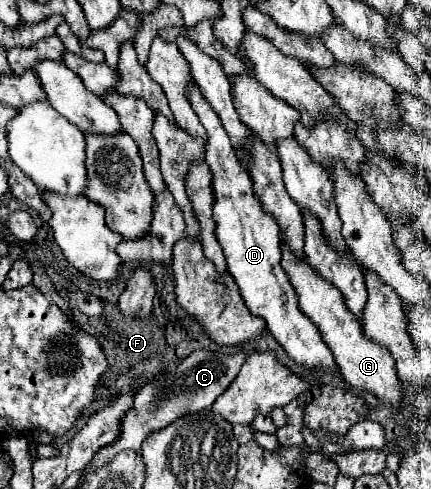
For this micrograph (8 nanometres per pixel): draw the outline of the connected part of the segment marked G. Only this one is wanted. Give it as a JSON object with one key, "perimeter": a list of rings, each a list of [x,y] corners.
{"perimeter":[[[281,236],[281,246],[283,246],[281,248],[281,252],[283,252],[281,266],[283,266],[291,286],[297,292],[299,308],[319,328],[321,338],[333,352],[335,364],[339,366],[343,380],[347,380],[353,388],[373,392],[377,398],[399,408],[401,392],[399,392],[397,370],[395,370],[395,362],[393,362],[391,354],[383,346],[373,344],[373,340],[365,338],[361,322],[357,322],[357,318],[353,318],[353,312],[345,306],[345,300],[341,298],[341,292],[331,282],[325,282],[325,278],[321,278],[321,274],[313,274],[313,270],[309,270],[309,262],[305,262],[305,256],[293,254],[293,250],[289,250],[283,236]]]}

